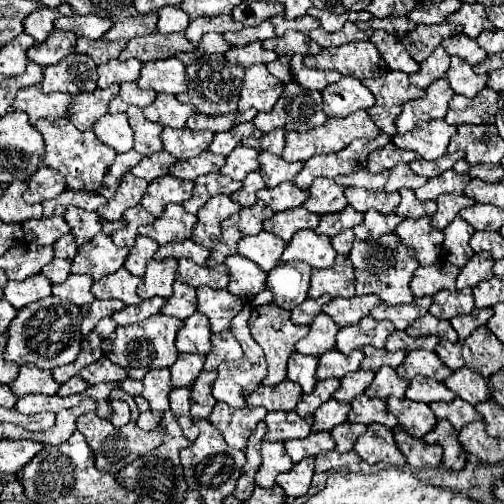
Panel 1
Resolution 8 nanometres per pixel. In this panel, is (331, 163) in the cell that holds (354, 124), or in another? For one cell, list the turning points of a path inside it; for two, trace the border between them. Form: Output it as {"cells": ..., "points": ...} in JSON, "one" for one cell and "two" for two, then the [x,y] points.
{"cells":"two","points":[[304,163],[306,160],[317,155],[333,154],[342,151],[355,139],[373,140],[381,131]]}

